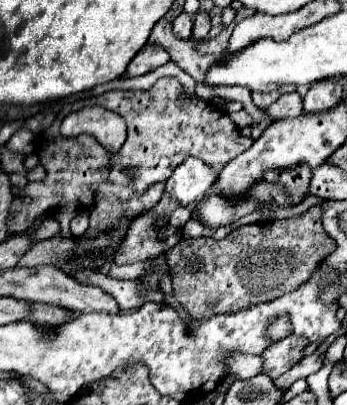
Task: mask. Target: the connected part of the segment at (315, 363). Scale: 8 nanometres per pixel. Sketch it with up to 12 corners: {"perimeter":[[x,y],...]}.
{"perimeter":[[323,355],[301,359],[291,371],[273,379],[275,387],[285,389],[297,379],[317,373],[323,363]]}

